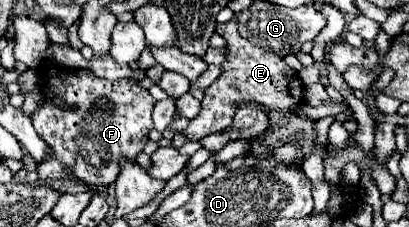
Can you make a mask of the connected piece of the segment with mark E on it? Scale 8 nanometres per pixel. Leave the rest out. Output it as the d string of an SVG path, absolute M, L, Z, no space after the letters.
M233 20L219 24L217 32L227 40L227 60L221 64L221 76L205 90L205 98L201 102L201 112L197 118L191 120L191 124L183 130L187 140L199 140L207 134L225 130L235 114L235 102L249 100L261 104L269 118L271 128L265 132L265 140L259 142L253 150L255 156L273 156L287 164L301 164L303 158L313 148L313 122L301 116L293 116L293 108L303 104L303 86L301 80L295 78L297 72L291 70L281 56L265 52L263 48L253 46L249 40L241 38L237 32L237 24Z

